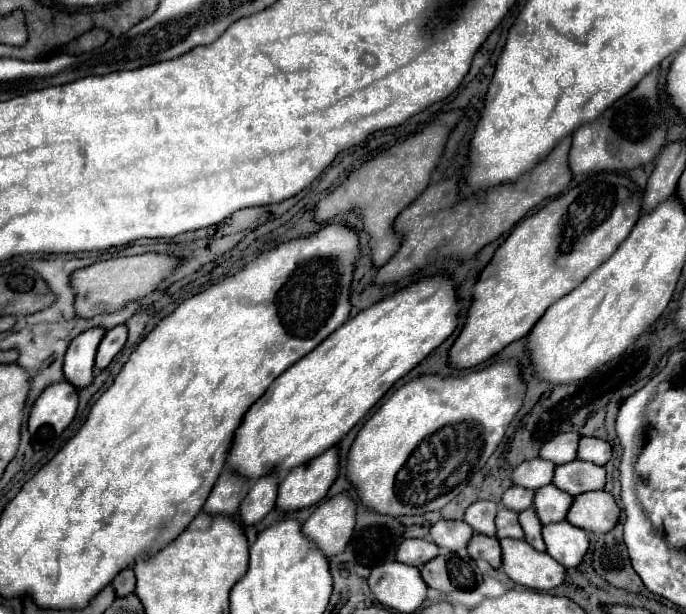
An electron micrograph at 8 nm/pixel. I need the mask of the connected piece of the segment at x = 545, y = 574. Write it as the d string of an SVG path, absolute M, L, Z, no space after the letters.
M500 539L502 571L518 585L548 591L564 583L566 567L546 551L536 551L526 539Z

